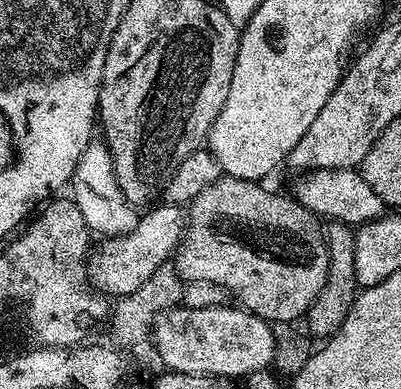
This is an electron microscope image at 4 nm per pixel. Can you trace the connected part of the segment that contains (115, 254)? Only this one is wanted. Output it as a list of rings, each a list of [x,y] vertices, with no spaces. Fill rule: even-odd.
[[[159,206],[148,209],[153,211],[144,211],[139,216],[137,227],[129,235],[104,237],[99,240],[101,243],[97,247],[95,244],[94,250],[89,254],[86,270],[97,292],[108,297],[132,294],[140,285],[145,284],[154,270],[175,256],[184,234],[186,215],[179,206]]]

